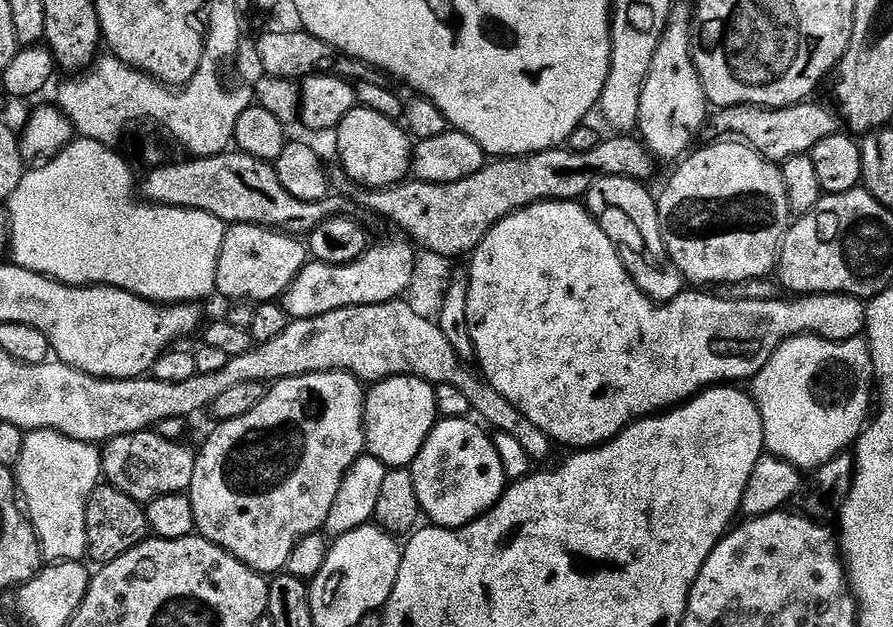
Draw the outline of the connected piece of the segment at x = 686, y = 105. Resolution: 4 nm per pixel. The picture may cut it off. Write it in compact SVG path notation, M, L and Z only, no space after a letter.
M669 23L664 35L660 37L660 44L656 47L650 70L644 79L640 95L638 136L653 157L659 159L660 156L664 160L672 160L680 155L683 157L689 151L688 143L695 138L696 131L703 124L705 127L710 112L691 51L692 33L689 25Z

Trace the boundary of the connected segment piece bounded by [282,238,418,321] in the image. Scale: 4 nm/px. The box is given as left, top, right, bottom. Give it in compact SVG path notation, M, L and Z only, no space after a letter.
M399 239L389 244L372 244L349 264L324 264L321 260L305 263L304 269L292 279L282 295L282 307L287 319L309 320L350 306L379 306L387 300L403 297L418 252L407 239Z

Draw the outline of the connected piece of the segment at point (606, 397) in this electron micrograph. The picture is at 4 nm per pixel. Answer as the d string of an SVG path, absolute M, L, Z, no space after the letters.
M550 200L543 204L531 204L520 212L510 214L484 235L484 240L471 253L472 269L466 272L468 279L468 328L475 352L475 363L480 363L479 371L494 390L517 408L538 430L542 430L549 440L557 445L565 444L568 450L583 450L606 444L623 432L633 420L639 420L640 408L632 408L632 388L640 384L640 368L636 368L636 328L644 328L644 320L654 315L657 305L641 296L639 288L632 283L632 276L624 267L620 253L613 240L600 229L600 221L583 208L583 203L566 200Z

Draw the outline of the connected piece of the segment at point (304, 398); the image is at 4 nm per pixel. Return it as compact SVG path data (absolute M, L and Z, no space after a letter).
M307 372L301 376L291 376L285 380L275 381L272 388L261 395L260 400L253 406L248 413L235 417L233 420L227 420L224 423L217 423L213 432L209 434L208 441L196 452L196 461L194 462L194 472L190 478L190 484L187 490L188 502L193 510L193 518L196 523L195 531L204 539L224 548L234 558L241 560L248 568L253 568L255 572L261 574L280 574L285 571L288 559L292 556L292 551L296 548L296 543L303 536L308 536L311 532L320 532L324 527L324 519L330 510L334 500L334 494L337 493L340 480L344 472L353 461L362 454L362 411L365 389L361 381L348 372Z

